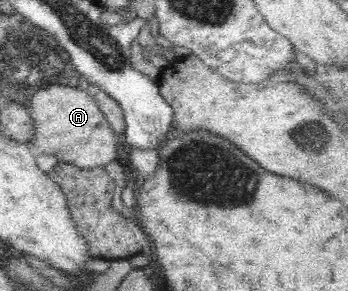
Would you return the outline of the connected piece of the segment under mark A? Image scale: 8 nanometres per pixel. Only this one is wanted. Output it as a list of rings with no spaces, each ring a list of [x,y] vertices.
[[[44,86],[31,98],[29,114],[36,123],[32,144],[44,154],[55,156],[59,162],[91,169],[104,167],[118,158],[118,135],[98,107],[98,101],[88,94],[88,88]]]

